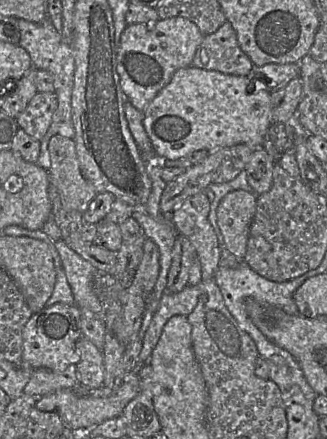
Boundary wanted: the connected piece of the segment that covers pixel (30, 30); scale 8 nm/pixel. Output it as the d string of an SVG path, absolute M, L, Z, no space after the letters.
M48 16L39 23L18 19L18 26L21 33L19 45L29 53L32 65L37 70L45 70L53 76L55 93L58 97L58 107L53 115L52 123L46 135L41 139L40 155L36 163L48 171L51 166L51 156L48 144L52 136L62 135L70 139L75 139L76 135L72 118L72 92L74 87L75 59L72 47L63 39L62 35L57 32Z

